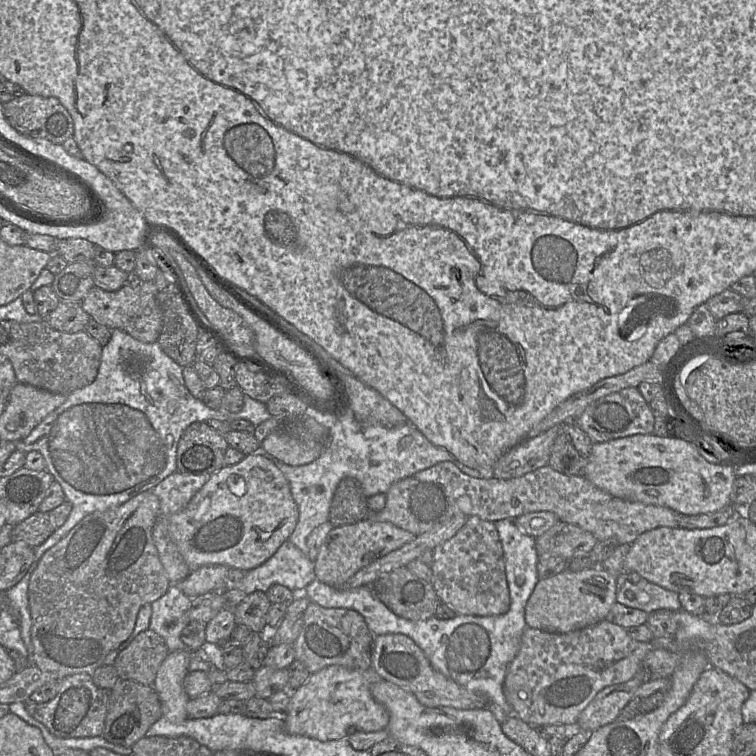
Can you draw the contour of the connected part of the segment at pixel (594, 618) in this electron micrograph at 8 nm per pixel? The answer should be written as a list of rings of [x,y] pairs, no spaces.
[[[603,567],[581,571],[566,569],[554,576],[539,579],[525,605],[528,627],[553,633],[569,633],[604,620],[616,602],[616,578]]]

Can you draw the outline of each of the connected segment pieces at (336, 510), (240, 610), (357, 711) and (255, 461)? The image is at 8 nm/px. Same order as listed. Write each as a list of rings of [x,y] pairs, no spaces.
[[[352,477],[342,479],[337,485],[329,509],[329,519],[334,527],[353,524],[369,514],[365,496],[360,482]]]
[[[254,591],[234,609],[238,626],[245,626],[254,634],[261,633],[267,624],[267,615],[271,602],[265,592]]]
[[[327,666],[313,674],[307,681],[291,693],[286,713],[281,716],[285,720],[286,731],[290,734],[301,735],[320,741],[347,739],[355,731],[377,732],[383,730],[389,722],[389,713],[371,695],[370,687],[379,678],[373,671],[349,669],[343,666]]]
[[[258,452],[213,473],[186,507],[170,516],[168,531],[190,571],[205,565],[222,564],[247,572],[263,564],[277,551],[295,529],[298,517],[298,506],[285,475],[268,455]]]

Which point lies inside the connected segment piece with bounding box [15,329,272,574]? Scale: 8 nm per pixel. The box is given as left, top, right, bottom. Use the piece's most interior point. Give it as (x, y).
(109, 441)

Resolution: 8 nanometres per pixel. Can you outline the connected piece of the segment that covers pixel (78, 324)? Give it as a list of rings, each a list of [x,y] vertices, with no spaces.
[[[60,301],[56,309],[43,317],[43,321],[56,330],[77,333],[85,330],[90,318],[90,315],[82,308],[81,303]]]

